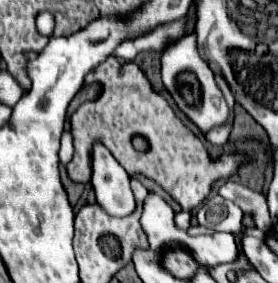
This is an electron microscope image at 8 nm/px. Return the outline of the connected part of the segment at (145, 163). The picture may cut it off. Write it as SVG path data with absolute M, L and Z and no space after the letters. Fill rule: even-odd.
M109 57L97 71L91 71L85 83L97 81L101 85L101 95L95 101L85 101L71 117L71 135L73 135L73 147L75 155L67 163L67 175L75 183L89 183L91 179L91 151L97 141L101 141L111 155L125 167L129 175L145 175L153 181L157 181L185 211L193 211L201 201L209 195L211 185L219 179L229 179L237 173L237 169L251 159L241 153L225 153L213 159L203 141L191 133L183 125L183 121L175 115L171 105L165 97L161 97L157 91L153 91L149 79L139 69L137 63L125 63L115 57ZM77 135L81 145L89 145L89 155L85 159L85 153L77 149ZM133 135L141 135L149 141L149 149L139 153L133 149L131 139Z

